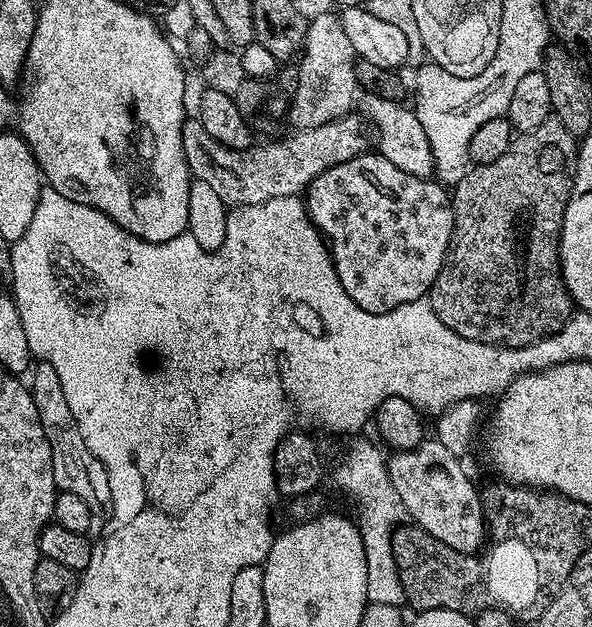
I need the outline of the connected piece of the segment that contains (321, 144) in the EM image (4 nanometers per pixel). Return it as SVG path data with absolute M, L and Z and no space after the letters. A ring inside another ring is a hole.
M349 113L341 119L330 121L318 127L293 130L293 135L285 137L281 143L264 141L264 144L247 147L245 151L235 151L223 147L206 129L202 129L199 118L188 117L182 129L184 159L193 179L206 181L222 197L224 206L231 209L258 205L274 197L300 195L308 184L326 169L342 165L369 150L370 127L359 114Z

